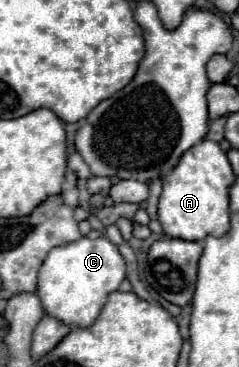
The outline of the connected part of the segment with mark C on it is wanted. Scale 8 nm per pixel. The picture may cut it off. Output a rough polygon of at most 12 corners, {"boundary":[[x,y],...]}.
{"boundary":[[108,238],[52,248],[38,274],[44,312],[90,328],[124,280]]}

